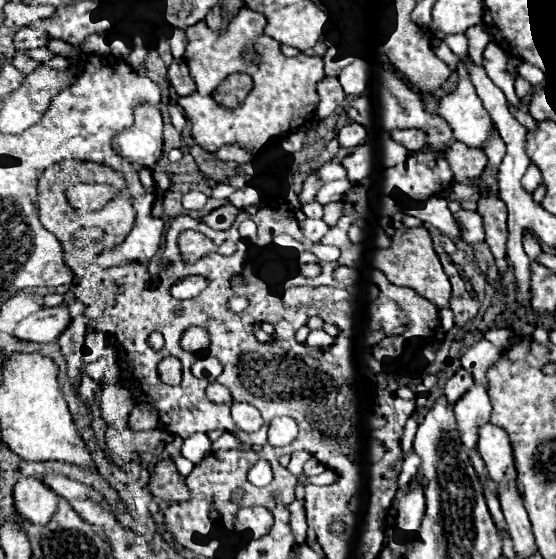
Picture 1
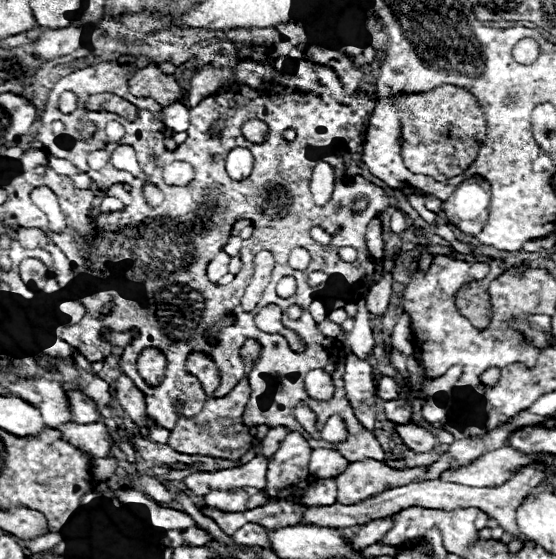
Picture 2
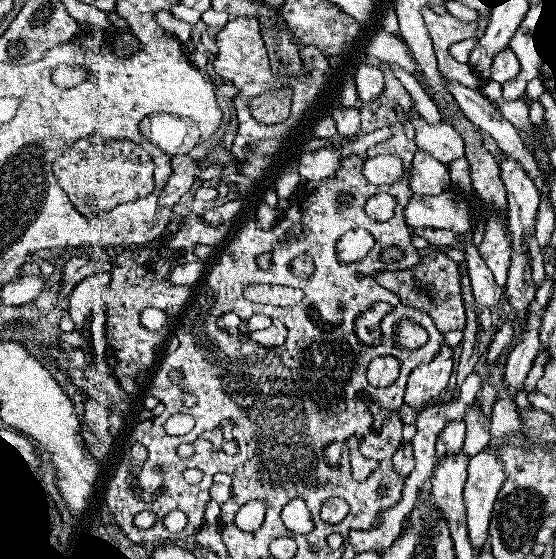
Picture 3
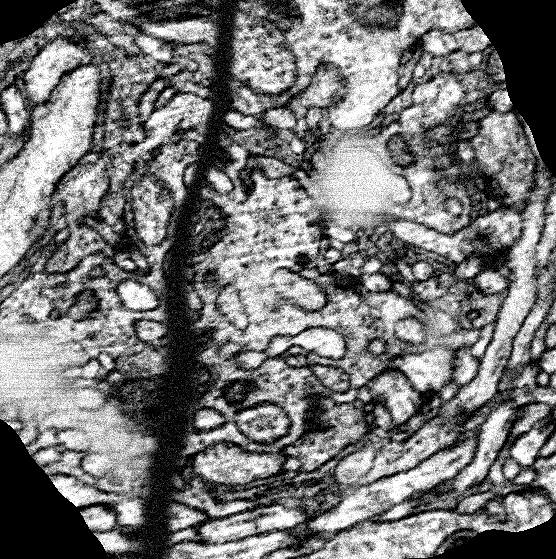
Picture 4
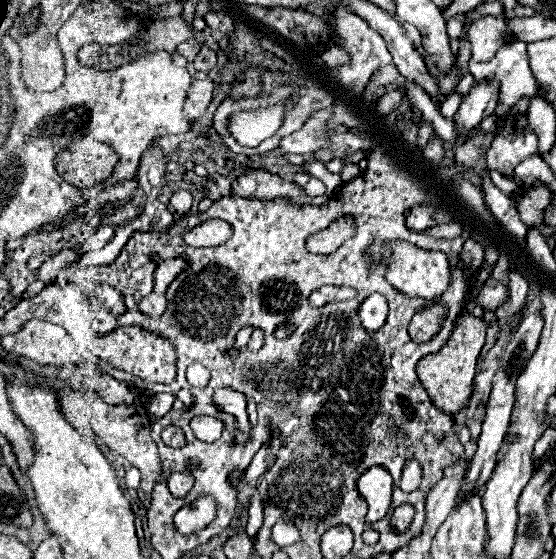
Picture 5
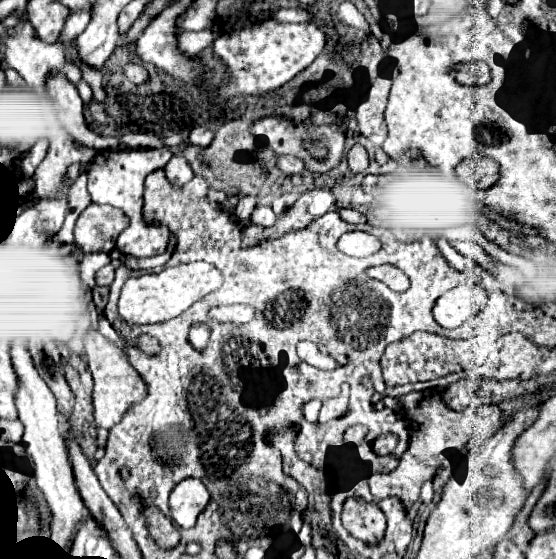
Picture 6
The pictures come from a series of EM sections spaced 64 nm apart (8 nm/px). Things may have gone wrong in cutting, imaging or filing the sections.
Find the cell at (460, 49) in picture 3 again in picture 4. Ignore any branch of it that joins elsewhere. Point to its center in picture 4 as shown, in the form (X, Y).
(555, 337)

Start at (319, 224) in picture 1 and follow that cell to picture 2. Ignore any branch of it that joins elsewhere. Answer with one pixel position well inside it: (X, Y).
(317, 310)

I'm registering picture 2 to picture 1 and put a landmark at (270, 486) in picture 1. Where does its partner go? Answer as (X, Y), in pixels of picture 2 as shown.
(109, 159)

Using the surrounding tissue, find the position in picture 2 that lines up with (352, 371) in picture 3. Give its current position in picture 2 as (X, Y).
(160, 333)

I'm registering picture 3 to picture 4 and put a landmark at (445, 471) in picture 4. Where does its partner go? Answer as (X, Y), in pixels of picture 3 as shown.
(531, 218)

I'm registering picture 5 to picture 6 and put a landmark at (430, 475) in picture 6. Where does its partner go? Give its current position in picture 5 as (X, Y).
(130, 470)

